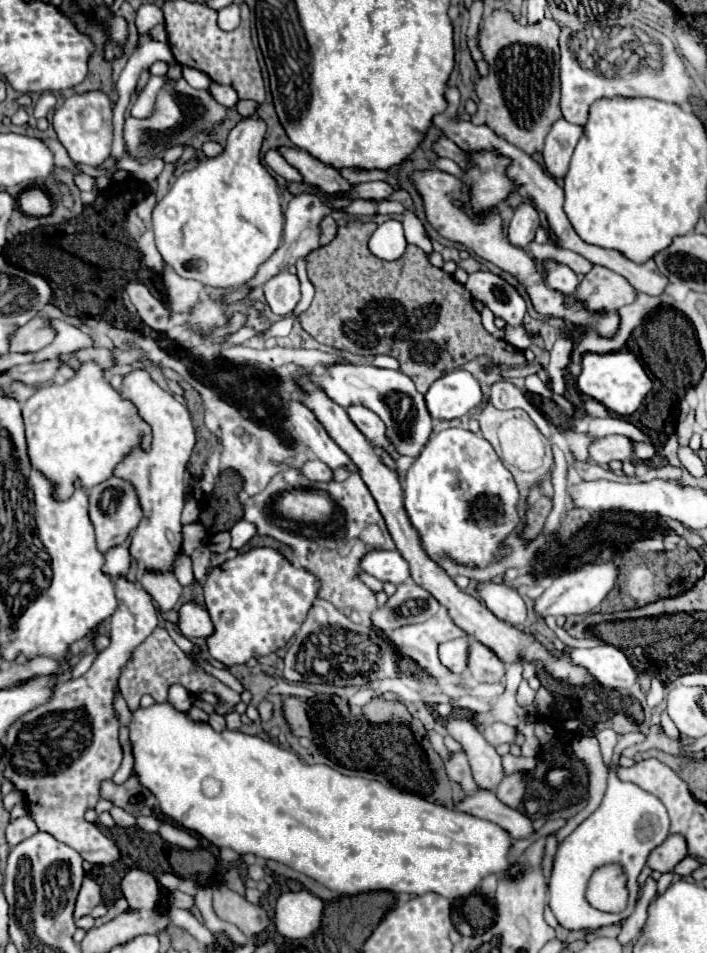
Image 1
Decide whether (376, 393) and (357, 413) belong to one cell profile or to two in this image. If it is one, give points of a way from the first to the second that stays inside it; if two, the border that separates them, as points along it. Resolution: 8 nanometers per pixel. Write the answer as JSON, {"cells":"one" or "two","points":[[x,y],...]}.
{"cells":"two","points":[[346,408],[349,405],[361,404],[375,412],[385,424],[386,438],[389,440],[389,443],[392,443],[393,451],[396,451],[399,457]]}

